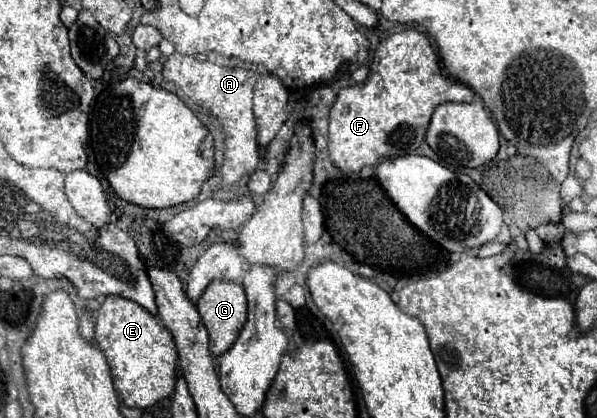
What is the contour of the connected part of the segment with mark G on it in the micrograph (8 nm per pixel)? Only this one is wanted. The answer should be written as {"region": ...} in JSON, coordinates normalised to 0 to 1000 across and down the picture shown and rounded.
{"region":[[[355,670],[348,679],[348,689],[342,694],[342,703],[332,713],[328,722],[338,775],[345,780],[348,799],[352,799],[352,842],[358,852],[375,847],[389,818],[395,813],[399,794],[405,789],[409,770],[412,770],[412,703],[409,689],[402,679],[392,675],[372,675],[372,670]]]}

